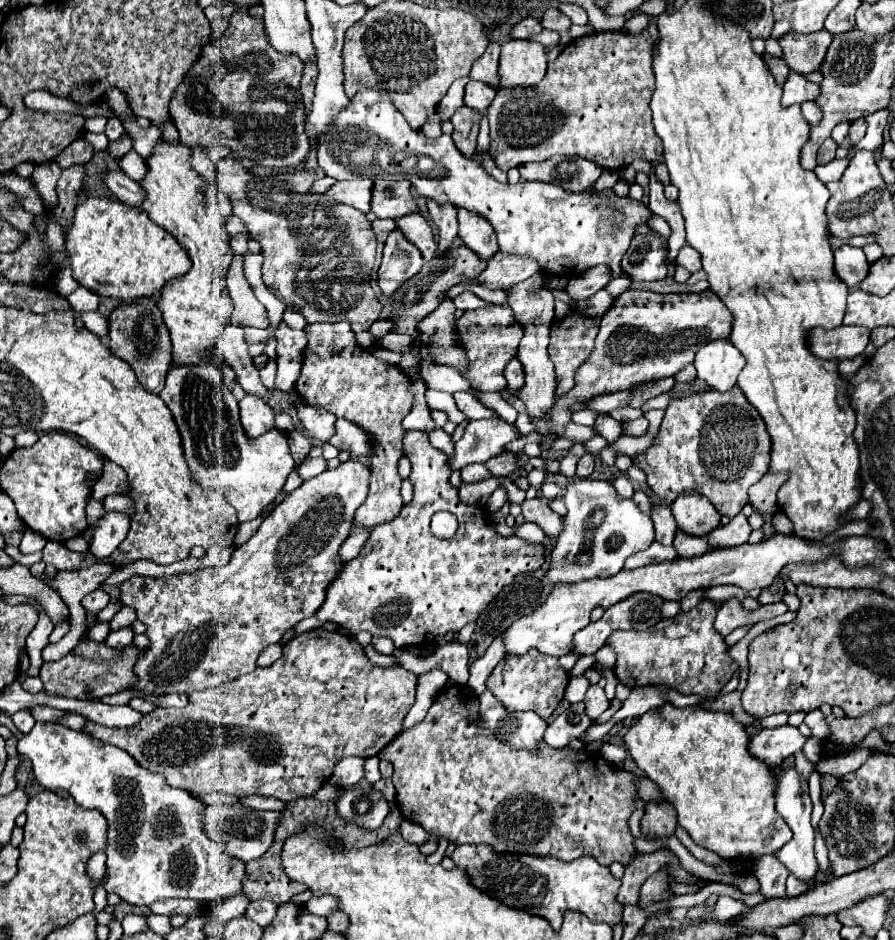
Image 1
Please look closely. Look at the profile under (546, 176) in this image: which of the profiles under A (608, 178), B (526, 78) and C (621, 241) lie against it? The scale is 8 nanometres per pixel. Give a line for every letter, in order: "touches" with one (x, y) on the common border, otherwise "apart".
A: touches (598, 178)
B: apart
C: touches (555, 184)

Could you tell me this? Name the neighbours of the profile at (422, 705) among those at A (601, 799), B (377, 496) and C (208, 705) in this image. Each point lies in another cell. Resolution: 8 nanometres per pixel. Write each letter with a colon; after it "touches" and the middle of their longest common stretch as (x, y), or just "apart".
A: touches (427, 710)
B: apart
C: touches (412, 705)

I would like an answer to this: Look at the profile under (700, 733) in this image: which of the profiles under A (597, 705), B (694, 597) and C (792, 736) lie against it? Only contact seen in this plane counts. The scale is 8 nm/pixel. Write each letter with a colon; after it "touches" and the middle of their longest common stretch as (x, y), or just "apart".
A: apart
B: apart
C: touches (756, 756)

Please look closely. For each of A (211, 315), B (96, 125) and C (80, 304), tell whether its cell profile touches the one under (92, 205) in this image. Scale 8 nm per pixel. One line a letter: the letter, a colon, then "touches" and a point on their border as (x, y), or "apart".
A: touches (176, 240)
B: apart
C: touches (92, 290)

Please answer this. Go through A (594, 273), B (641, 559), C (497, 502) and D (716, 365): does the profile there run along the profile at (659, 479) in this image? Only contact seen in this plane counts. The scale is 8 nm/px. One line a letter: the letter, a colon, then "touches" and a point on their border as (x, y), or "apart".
A: apart
B: apart
C: apart
D: touches (719, 390)

